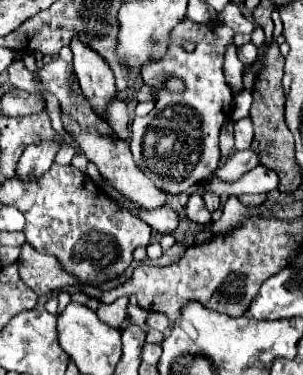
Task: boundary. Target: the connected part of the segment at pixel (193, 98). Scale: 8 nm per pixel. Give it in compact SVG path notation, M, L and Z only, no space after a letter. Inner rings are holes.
M185 19L171 33L171 45L163 61L143 67L143 83L163 85L167 77L185 81L185 93L159 93L155 107L145 117L135 117L131 123L131 153L137 167L157 181L169 195L193 191L199 183L209 179L221 159L219 129L231 111L233 91L223 77L225 45L233 41L233 31L223 23L193 23ZM177 41L193 41L195 51L177 47Z

